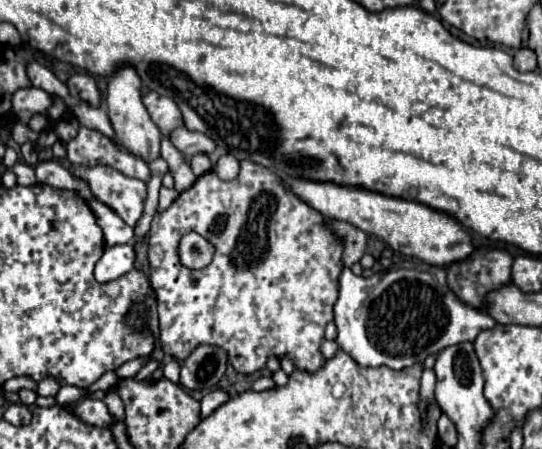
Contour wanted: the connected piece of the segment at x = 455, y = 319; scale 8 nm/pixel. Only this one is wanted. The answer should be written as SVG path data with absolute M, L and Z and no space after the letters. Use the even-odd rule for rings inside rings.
M345 267L339 275L339 297L333 311L337 325L335 341L343 351L363 367L385 365L397 371L423 363L427 355L439 353L451 345L473 341L481 331L495 325L493 317L487 313L461 303L447 285L445 271L437 277L435 271L393 269L393 279L381 277L381 281L369 291L369 279L357 277ZM361 299L365 299L363 305ZM359 307L361 311L357 311Z

